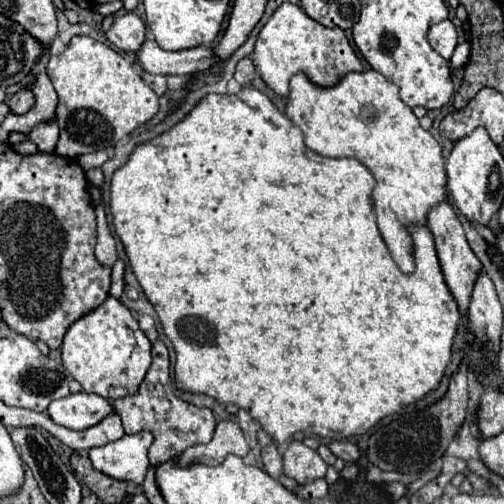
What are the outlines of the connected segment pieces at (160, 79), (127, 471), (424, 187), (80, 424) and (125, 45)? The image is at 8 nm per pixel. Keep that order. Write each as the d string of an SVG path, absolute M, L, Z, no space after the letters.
M142 73L142 79L148 87L152 87L158 95L164 95L166 93L166 77L164 75L152 75L152 73Z
M148 431L136 435L124 435L118 441L106 443L102 447L90 449L90 461L100 473L118 479L142 485L142 479L150 467L148 447L154 437Z
M372 69L362 73L348 73L346 77L340 79L338 85L330 89L312 85L304 73L298 73L290 79L290 97L286 103L286 115L304 133L304 143L308 149L324 157L354 157L368 167L368 171L376 179L372 199L378 215L378 229L396 265L404 273L412 273L414 245L412 245L412 235L408 231L408 225L426 225L428 211L440 205L442 201L446 201L448 197L448 189L446 189L448 179L446 179L446 167L444 167L444 155L440 143L426 129L420 127L418 117L398 97L398 85Z
M76 393L68 395L64 399L52 401L48 405L48 415L56 425L82 431L96 423L100 423L108 413L112 411L112 405L108 399L92 393Z
M120 13L116 15L116 21L106 33L106 37L118 49L136 53L146 39L146 25L134 13Z

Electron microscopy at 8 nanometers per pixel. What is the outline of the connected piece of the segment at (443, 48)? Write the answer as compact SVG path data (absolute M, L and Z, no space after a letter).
M444 19L430 27L428 41L436 53L440 53L444 59L450 59L456 47L456 27L450 19Z

